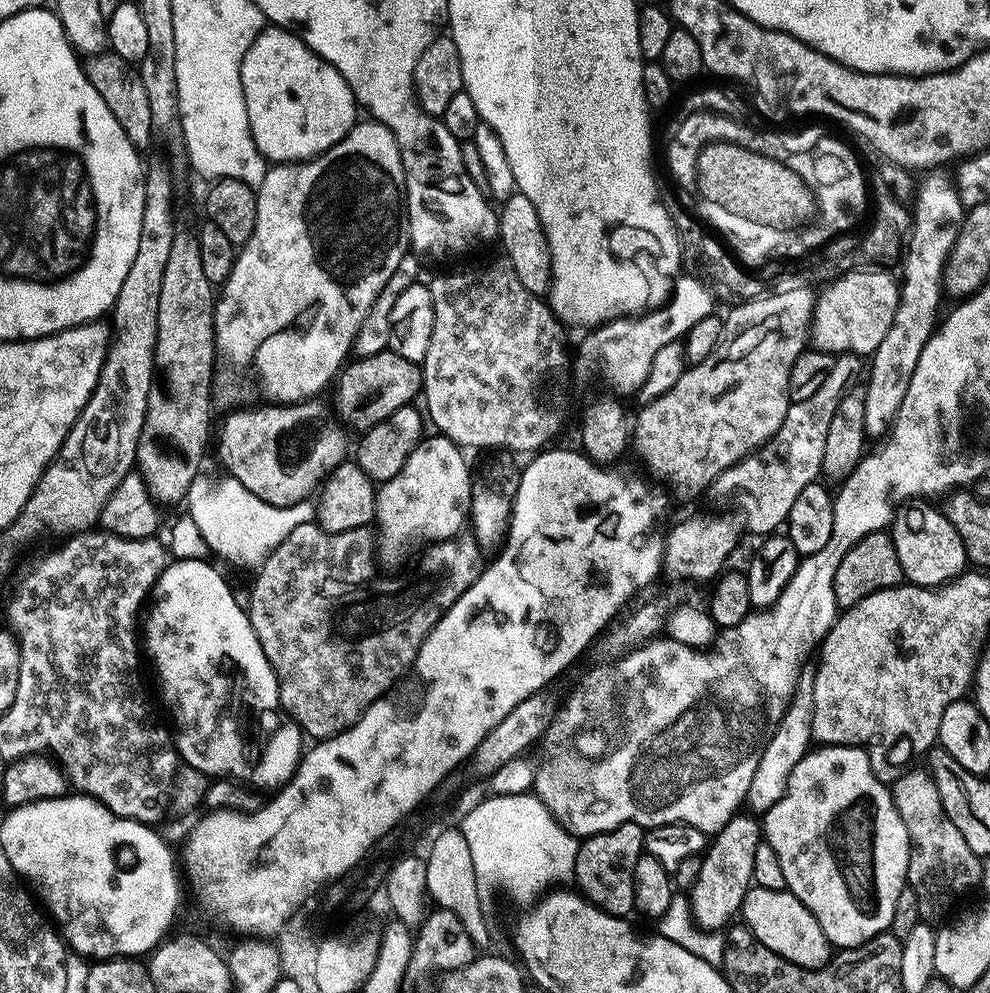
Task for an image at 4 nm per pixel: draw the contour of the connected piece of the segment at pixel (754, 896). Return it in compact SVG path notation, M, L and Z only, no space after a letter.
M752 886L745 894L743 916L746 926L758 938L758 942L762 942L762 946L774 950L774 954L798 966L820 968L834 955L834 946L826 938L826 934L822 934L822 926L818 926L814 914L810 914L810 910L806 910L806 906L802 906L802 902L792 892Z

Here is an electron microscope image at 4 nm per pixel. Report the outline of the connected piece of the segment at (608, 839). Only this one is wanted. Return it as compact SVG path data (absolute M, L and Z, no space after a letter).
M623 824L609 832L599 832L587 837L581 843L576 859L574 884L584 899L611 916L628 918L633 915L634 902L634 866L644 851L644 833L641 824Z

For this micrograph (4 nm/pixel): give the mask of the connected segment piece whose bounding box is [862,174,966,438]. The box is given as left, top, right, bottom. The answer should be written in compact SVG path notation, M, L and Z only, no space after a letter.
M932 174L928 181L925 182L924 185L920 188L920 193L916 196L916 212L914 208L914 219L910 224L910 235L906 240L906 251L902 256L902 264L904 260L904 280L902 276L902 283L900 284L900 301L898 302L898 310L894 314L894 322L890 326L890 330L886 334L886 338L882 338L882 342L878 346L878 350L872 353L870 357L870 363L872 363L872 369L868 372L868 385L862 388L864 393L864 401L866 402L866 437L874 438L874 436L880 436L879 438L887 437L892 424L896 421L896 415L898 414L898 410L902 406L902 398L906 398L906 390L910 386L910 378L914 378L914 370L918 366L918 358L922 358L922 350L926 346L926 342L932 337L933 332L936 331L938 327L938 315L936 316L936 311L940 308L940 292L942 296L942 285L944 283L944 266L948 263L948 255L950 254L950 250L954 246L954 242L958 238L958 234L960 233L960 228L964 225L964 218L966 215L966 210L962 206L962 202L958 198L958 194L956 193L956 189L954 187L953 181L951 179L948 180L944 176L936 176L940 174Z

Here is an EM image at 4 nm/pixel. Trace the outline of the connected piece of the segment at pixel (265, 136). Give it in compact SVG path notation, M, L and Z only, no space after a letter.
M265 26L242 62L242 90L256 149L276 164L313 160L358 122L358 105L346 78L286 28Z

